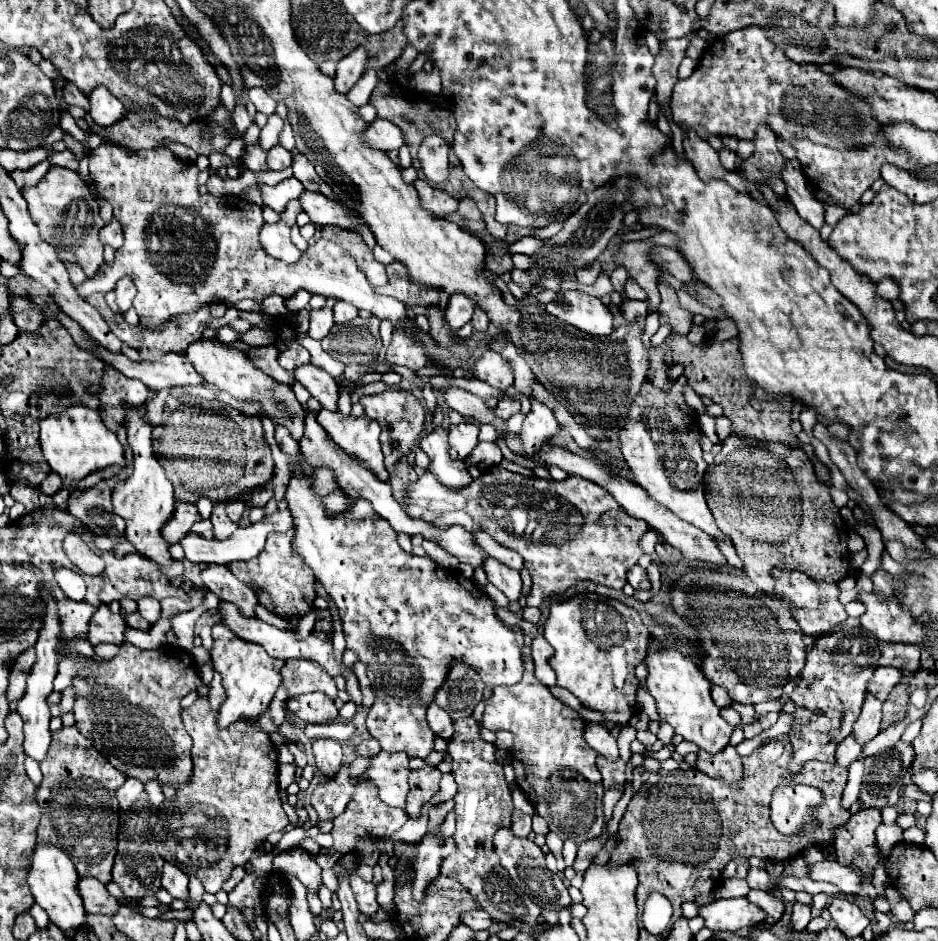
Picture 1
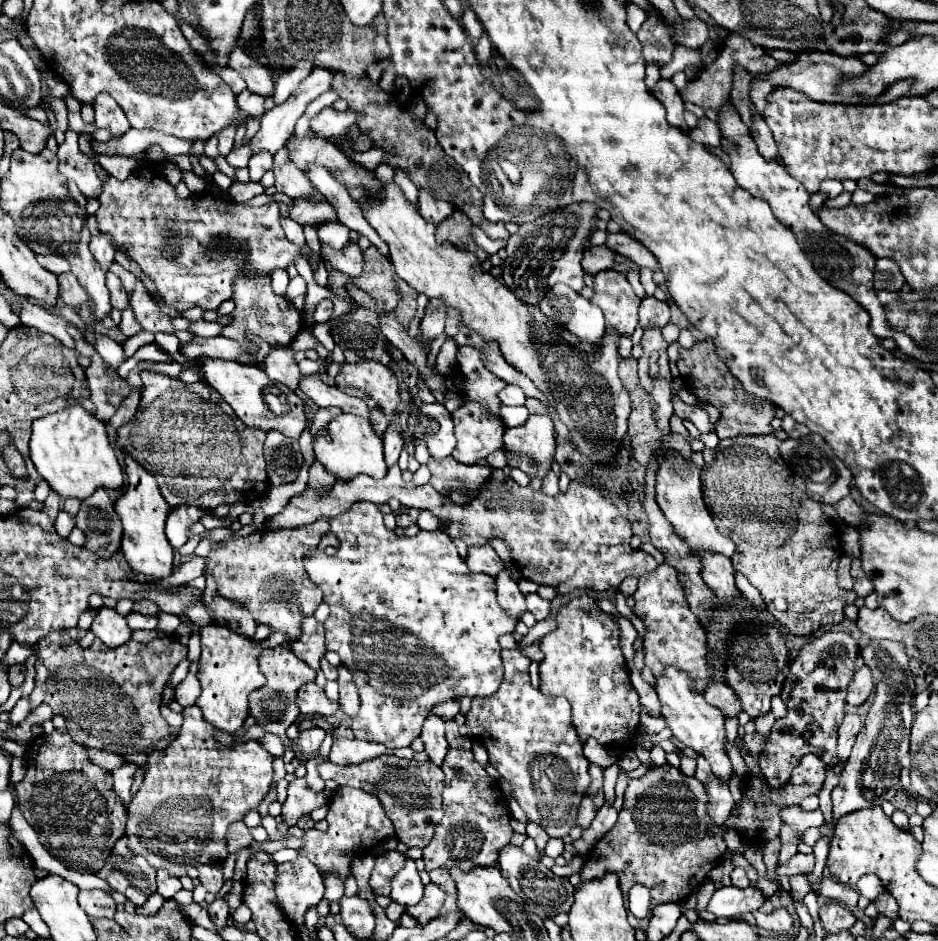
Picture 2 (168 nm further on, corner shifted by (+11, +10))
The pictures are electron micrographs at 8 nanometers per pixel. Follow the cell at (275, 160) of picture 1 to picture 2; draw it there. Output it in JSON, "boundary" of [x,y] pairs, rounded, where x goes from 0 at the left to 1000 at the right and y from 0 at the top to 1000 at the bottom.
{"boundary":[[[278,159],[274,164],[268,166],[265,170],[265,187],[268,187],[268,193],[276,193],[278,187],[291,176],[291,166],[285,162],[285,159]]]}

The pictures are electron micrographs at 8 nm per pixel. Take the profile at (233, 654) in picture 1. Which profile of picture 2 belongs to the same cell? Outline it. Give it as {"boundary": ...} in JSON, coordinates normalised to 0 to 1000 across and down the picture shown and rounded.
{"boundary":[[[221,663],[214,667],[214,701],[212,701],[212,725],[214,740],[210,750],[216,757],[216,763],[233,776],[253,778],[261,763],[265,761],[265,738],[283,727],[283,718],[276,712],[278,691],[290,690],[305,684],[303,673],[294,671],[286,678],[272,682],[259,674],[253,674],[233,663]]]}

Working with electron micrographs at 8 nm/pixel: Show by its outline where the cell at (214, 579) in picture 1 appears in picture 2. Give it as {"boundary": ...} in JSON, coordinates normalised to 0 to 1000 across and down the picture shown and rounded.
{"boundary":[[[219,610],[219,616],[221,625],[216,627],[216,635],[223,652],[231,659],[231,663],[244,665],[253,674],[270,678],[274,667],[274,661],[270,661],[270,652],[265,652],[265,648],[261,648],[261,644],[257,644],[255,640],[244,640],[244,635],[236,635],[236,631],[231,631],[231,623],[225,610]]]}

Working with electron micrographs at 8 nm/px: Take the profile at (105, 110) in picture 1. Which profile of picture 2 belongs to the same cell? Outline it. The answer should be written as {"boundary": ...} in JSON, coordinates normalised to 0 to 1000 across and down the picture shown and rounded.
{"boundary":[[[106,100],[103,108],[99,108],[99,115],[101,115],[103,136],[116,138],[123,147],[127,147],[129,142],[133,142],[138,138],[138,130],[133,125],[133,119],[129,117],[129,113],[120,104],[116,104],[116,100]]]}

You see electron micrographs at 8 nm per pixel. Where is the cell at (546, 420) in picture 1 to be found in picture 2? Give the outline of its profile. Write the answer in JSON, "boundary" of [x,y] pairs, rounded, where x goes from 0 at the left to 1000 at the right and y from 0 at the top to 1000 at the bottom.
{"boundary":[[[566,440],[560,451],[538,457],[536,472],[545,497],[579,508],[592,482],[590,446],[583,440]]]}

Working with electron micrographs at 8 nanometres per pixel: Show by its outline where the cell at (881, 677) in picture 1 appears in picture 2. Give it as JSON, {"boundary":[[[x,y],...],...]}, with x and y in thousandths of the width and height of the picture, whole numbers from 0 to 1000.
{"boundary":[[[926,708],[914,710],[912,716],[909,716],[909,723],[907,723],[907,727],[905,727],[903,748],[909,750],[909,752],[918,750],[918,748],[926,742],[926,738],[931,735],[931,727],[933,727],[933,725],[931,725],[931,718],[929,718]]]}

